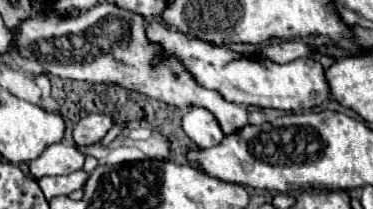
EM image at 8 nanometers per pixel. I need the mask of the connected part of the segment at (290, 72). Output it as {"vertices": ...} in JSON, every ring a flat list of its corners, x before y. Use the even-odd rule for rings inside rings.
{"vertices":[[158,22,148,24,146,32,148,32,148,40,162,44,166,54,178,56,202,86,220,92,228,102,300,112,300,110,316,108,330,98,330,86,326,86,326,72,320,66,320,62,310,56,296,58,288,64,274,64,268,60,242,58,242,54,238,52,212,46,204,40,188,38,182,32,168,30]]}

